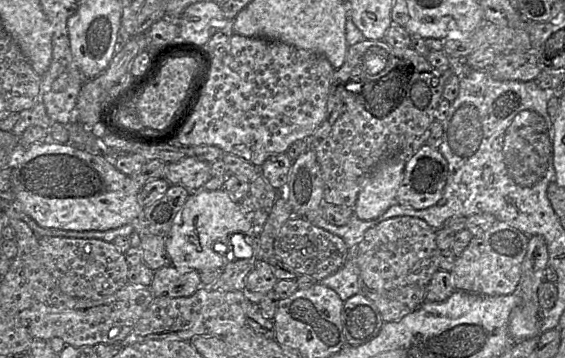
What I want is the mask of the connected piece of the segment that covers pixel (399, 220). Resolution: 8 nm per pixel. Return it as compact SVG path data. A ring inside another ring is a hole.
M409 216L386 219L368 229L358 244L357 264L363 289L385 292L413 284L427 286L439 270L439 256L436 230L424 220Z

